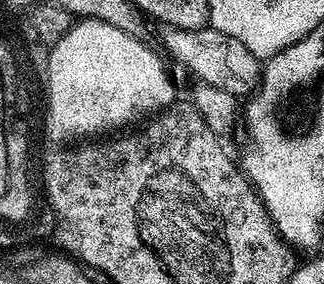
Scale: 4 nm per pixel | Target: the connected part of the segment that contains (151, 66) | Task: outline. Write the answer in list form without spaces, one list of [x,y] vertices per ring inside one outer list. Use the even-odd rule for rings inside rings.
[[[80,20],[73,23],[62,39],[54,45],[51,45],[50,56],[52,58],[52,128],[54,134],[82,134],[84,132],[101,132],[107,133],[107,128],[116,128],[119,124],[124,124],[127,120],[140,120],[151,117],[168,107],[177,99],[176,88],[168,81],[168,72],[164,69],[164,64],[160,61],[159,56],[150,48],[140,41],[139,35],[123,32],[118,30],[118,26],[110,26],[101,20]]]

